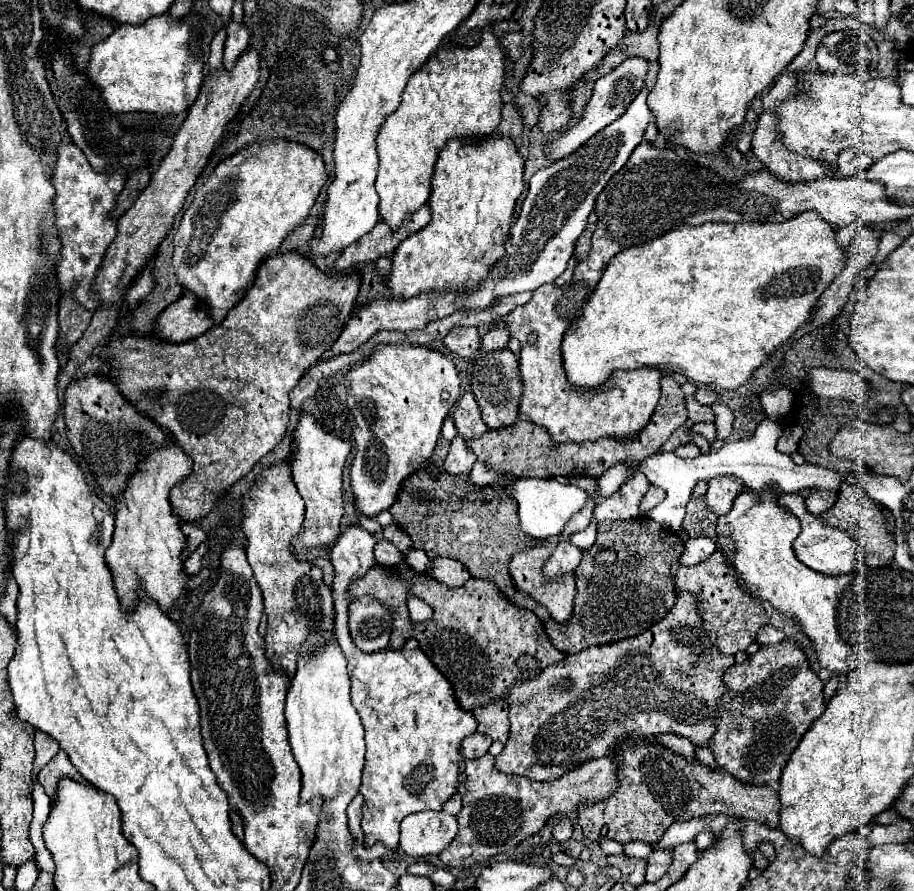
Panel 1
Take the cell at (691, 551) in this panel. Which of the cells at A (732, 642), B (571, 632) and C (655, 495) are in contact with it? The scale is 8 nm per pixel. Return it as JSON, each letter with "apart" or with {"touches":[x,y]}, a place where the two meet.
{"A":{"touches":[698,562]},"B":{"touches":[682,552]},"C":"apart"}

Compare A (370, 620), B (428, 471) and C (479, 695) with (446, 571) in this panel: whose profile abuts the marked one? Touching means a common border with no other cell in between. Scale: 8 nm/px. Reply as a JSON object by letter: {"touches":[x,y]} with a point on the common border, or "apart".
{"A":"apart","B":{"touches":[455,560]},"C":{"touches":[443,583]}}

